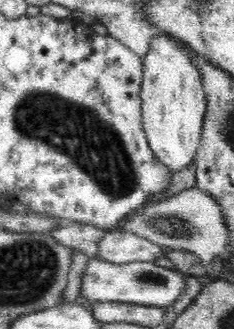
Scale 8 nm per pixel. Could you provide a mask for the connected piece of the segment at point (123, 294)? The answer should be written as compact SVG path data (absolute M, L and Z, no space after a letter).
M95 258L89 260L80 288L80 292L90 303L133 303L159 308L173 306L175 300L179 300L179 296L183 294L183 290L185 290L185 275L181 271L159 266L155 261L113 264Z

